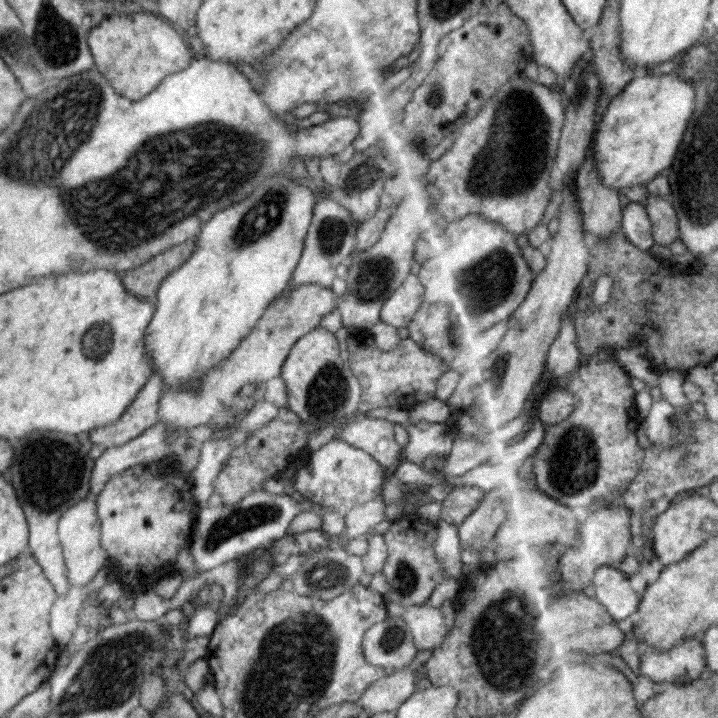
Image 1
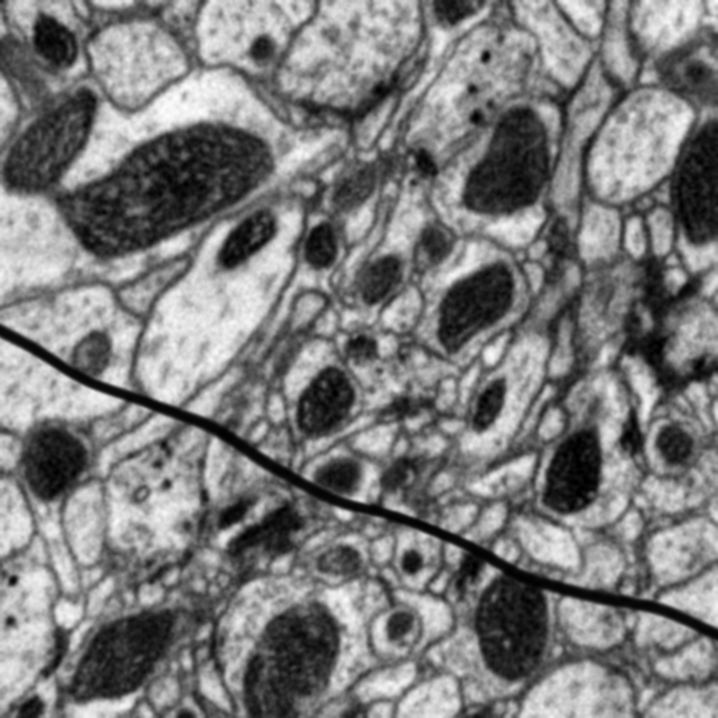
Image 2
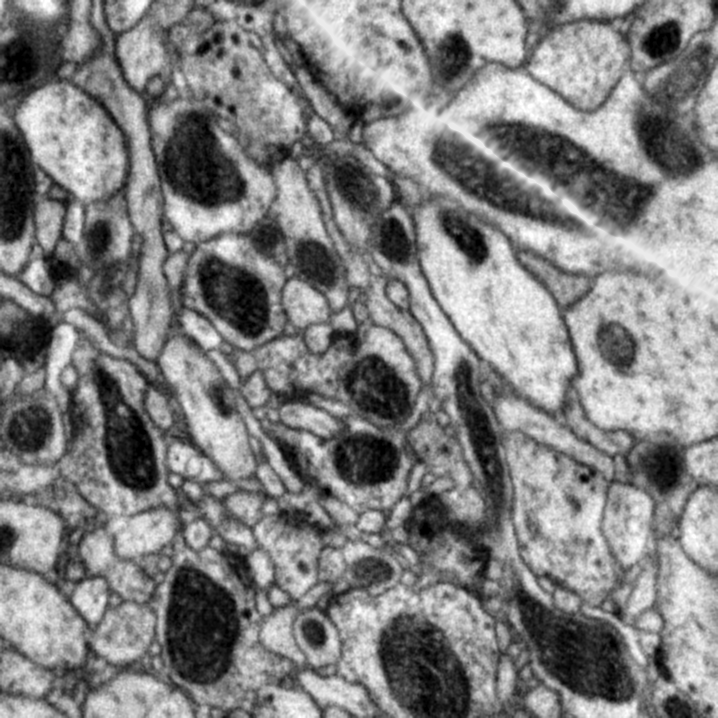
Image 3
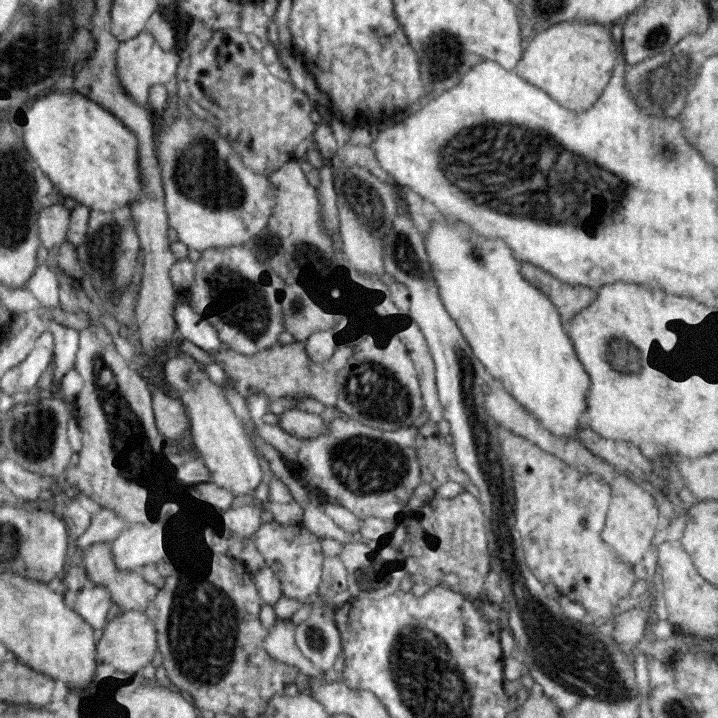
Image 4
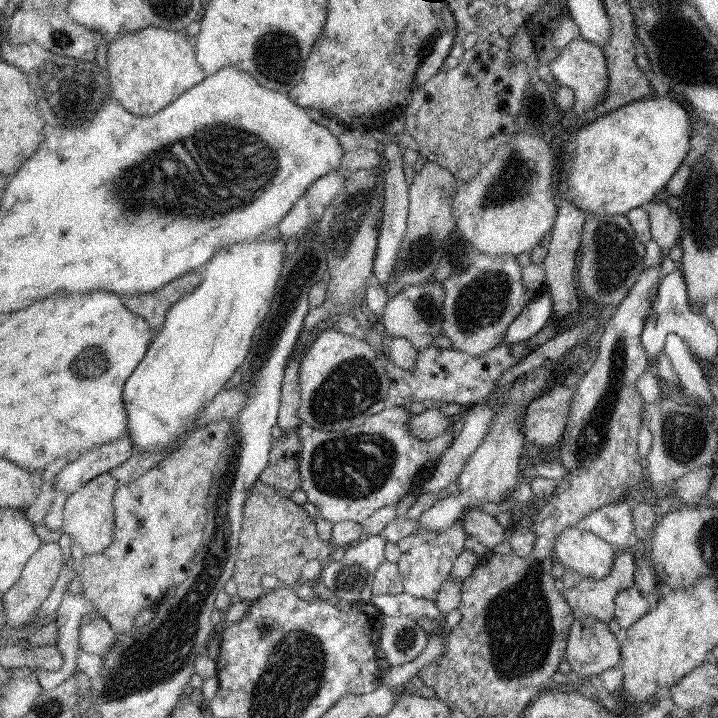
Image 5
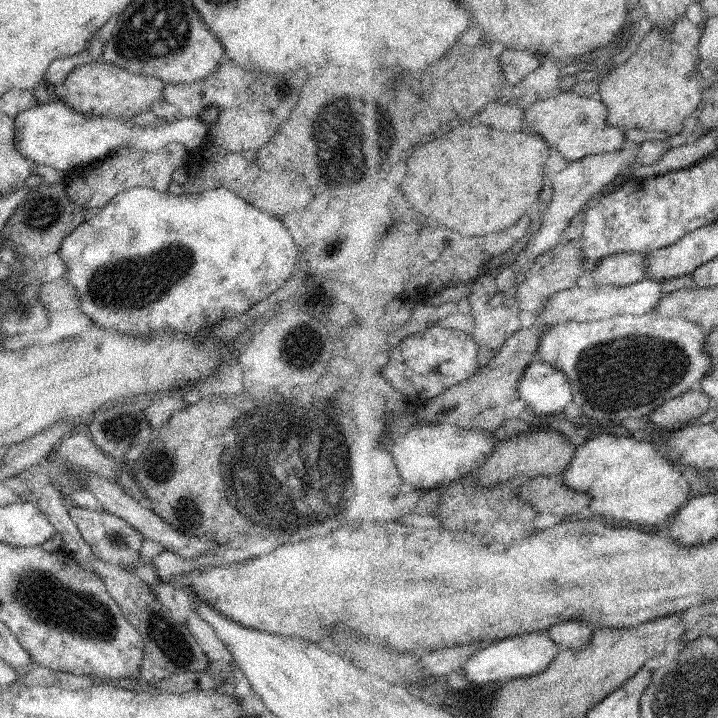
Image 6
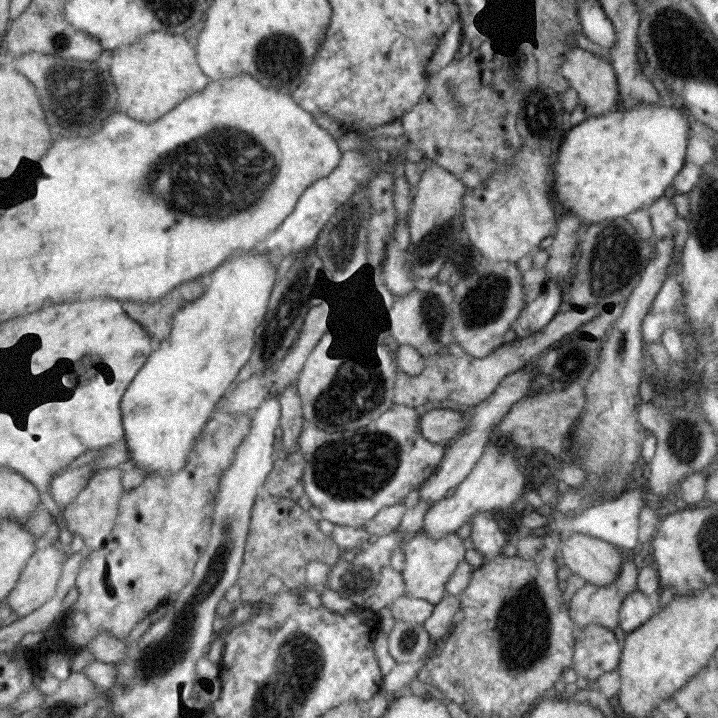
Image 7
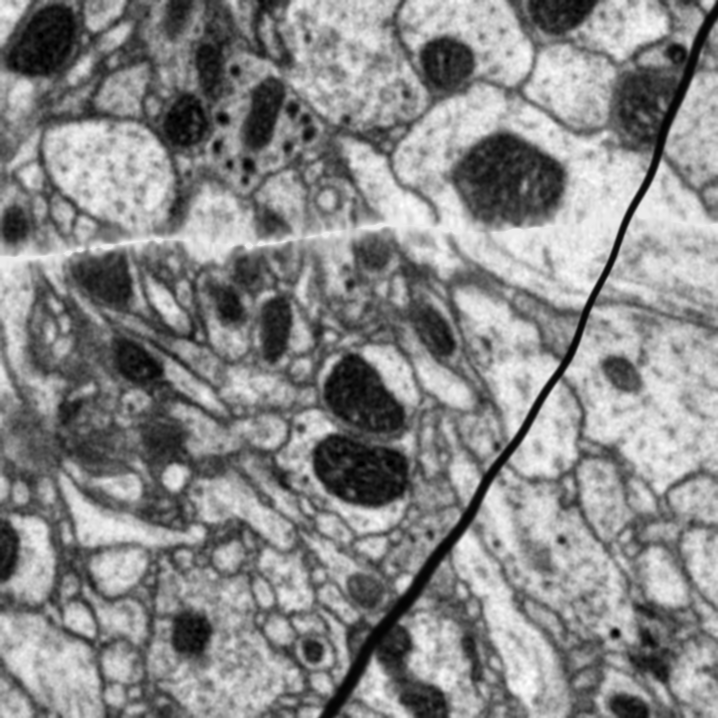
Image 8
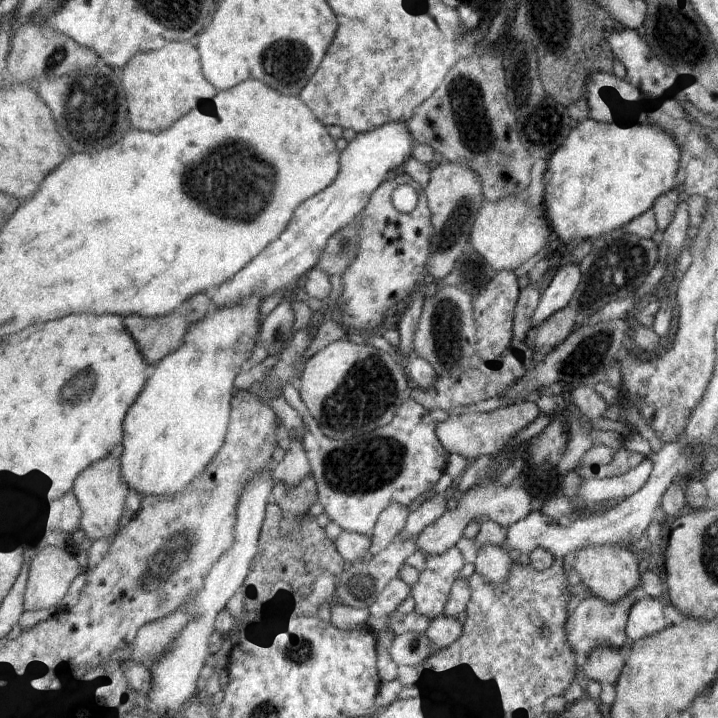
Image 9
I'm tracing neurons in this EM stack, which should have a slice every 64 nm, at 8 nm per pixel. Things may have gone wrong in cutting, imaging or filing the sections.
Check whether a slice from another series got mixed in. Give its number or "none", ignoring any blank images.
6

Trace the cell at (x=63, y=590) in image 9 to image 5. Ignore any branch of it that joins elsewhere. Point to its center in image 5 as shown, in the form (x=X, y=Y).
(x=22, y=605)

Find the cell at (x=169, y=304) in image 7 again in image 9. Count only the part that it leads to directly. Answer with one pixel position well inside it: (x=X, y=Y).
(x=157, y=337)

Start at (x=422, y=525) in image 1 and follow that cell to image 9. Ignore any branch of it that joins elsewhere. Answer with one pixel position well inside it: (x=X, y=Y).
(x=432, y=592)

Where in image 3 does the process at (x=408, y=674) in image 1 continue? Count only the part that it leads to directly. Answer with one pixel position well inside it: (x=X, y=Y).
(x=329, y=691)

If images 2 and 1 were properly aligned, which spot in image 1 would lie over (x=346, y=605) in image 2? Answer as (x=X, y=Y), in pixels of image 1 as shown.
(x=343, y=620)

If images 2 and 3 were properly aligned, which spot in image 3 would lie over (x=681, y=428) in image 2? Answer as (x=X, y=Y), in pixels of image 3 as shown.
(x=25, y=410)

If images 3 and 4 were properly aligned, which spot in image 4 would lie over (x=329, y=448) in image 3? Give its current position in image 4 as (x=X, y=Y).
(x=335, y=453)

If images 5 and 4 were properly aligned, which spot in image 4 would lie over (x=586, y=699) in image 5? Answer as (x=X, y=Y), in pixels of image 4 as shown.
(x=131, y=699)

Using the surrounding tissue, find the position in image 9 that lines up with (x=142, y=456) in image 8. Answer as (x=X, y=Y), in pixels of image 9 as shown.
(x=573, y=453)

